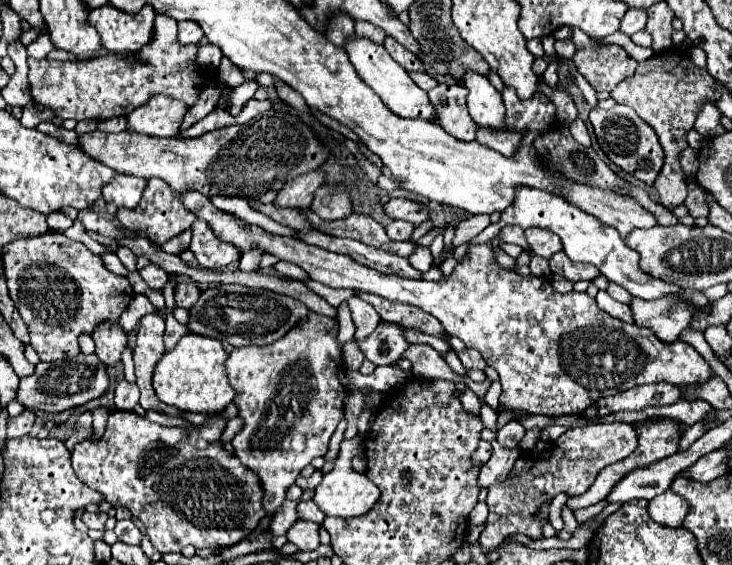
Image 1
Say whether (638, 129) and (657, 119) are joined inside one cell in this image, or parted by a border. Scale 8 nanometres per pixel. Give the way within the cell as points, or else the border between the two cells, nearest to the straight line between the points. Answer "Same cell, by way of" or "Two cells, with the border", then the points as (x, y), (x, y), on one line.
Two cells, with the border (617, 105), (633, 108), (657, 133), (664, 152), (664, 164), (654, 185)

